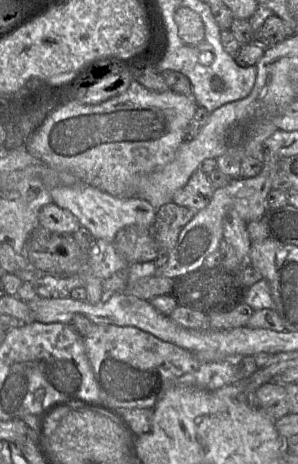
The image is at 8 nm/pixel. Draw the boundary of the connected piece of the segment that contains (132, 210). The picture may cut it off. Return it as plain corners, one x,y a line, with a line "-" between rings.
83,182
53,187
50,194
53,203
75,215
81,226
87,228
95,239
113,242
120,229
130,225
150,229
155,221
156,209
145,199
114,197

